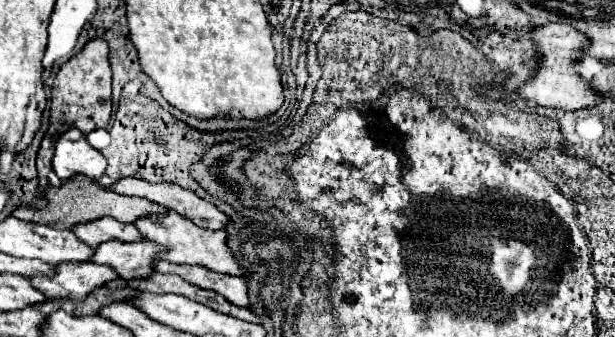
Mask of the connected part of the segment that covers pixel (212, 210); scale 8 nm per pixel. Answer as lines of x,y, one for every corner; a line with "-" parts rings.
121,179
119,183
115,183
109,189
117,191
121,195
143,197
143,199
149,199
171,211
177,211
179,215
185,215
187,219
191,219
197,227
225,229
231,221
215,205
203,201
193,191
187,191
173,183
155,183
153,185
153,183
145,183
141,179

